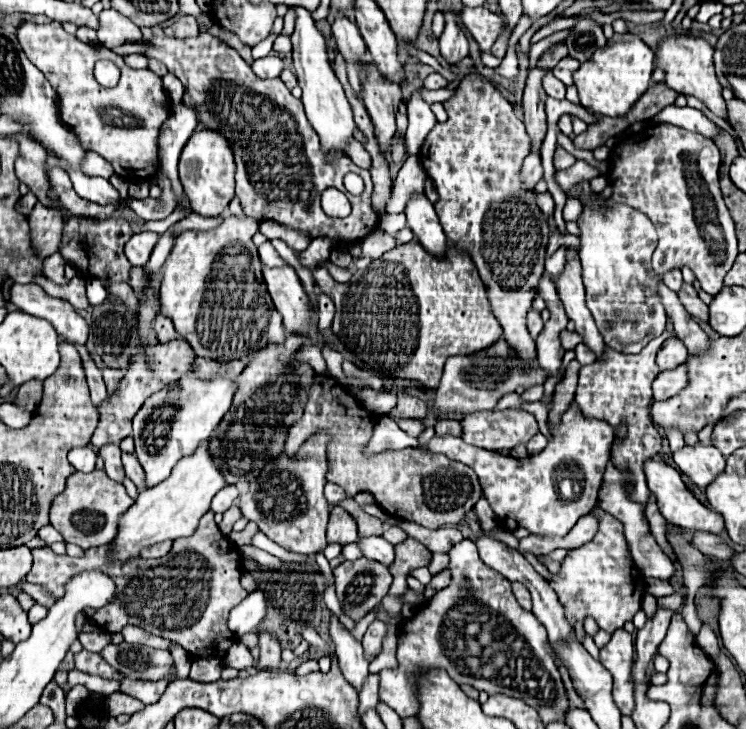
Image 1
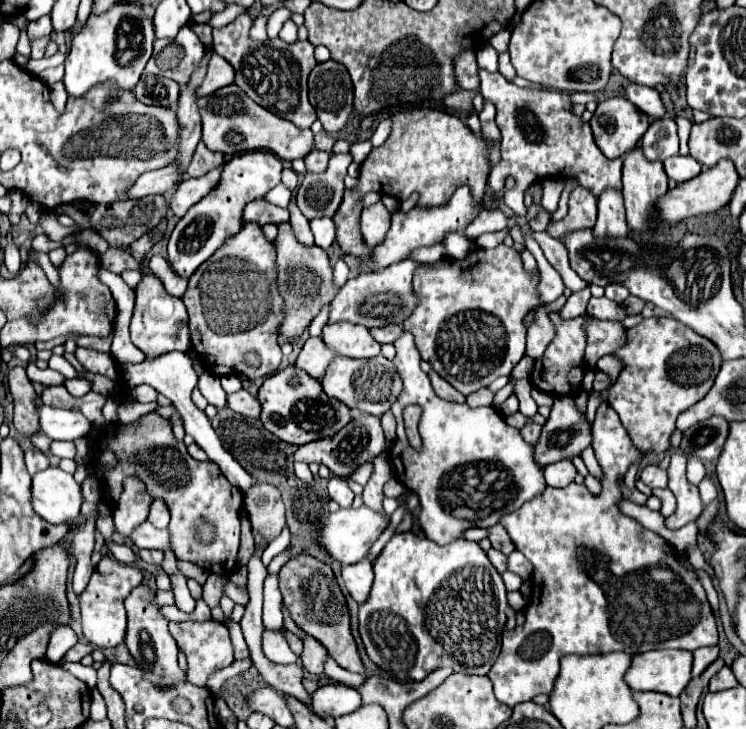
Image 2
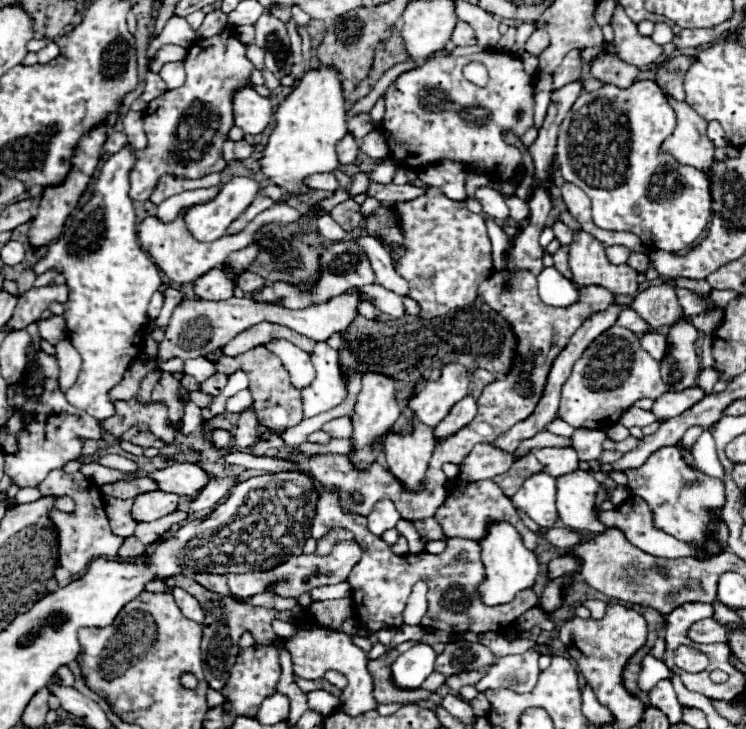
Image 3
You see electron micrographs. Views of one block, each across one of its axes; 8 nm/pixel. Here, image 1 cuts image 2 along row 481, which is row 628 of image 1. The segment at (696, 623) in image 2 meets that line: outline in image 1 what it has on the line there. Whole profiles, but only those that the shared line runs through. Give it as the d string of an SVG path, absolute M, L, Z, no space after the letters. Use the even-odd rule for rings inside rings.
M598 512L598 518L600 528L596 536L588 544L568 552L568 556L562 560L560 574L552 576L550 586L556 590L566 610L566 618L572 624L584 620L586 616L592 616L602 630L614 632L630 622L636 610L640 610L644 596L644 576L628 558L624 524L620 524L608 512Z

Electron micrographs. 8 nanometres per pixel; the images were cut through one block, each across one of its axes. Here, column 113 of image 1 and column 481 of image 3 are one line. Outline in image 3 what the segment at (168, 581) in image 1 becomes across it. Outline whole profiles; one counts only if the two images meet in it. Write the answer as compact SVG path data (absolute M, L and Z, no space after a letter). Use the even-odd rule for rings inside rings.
M314 480L316 488L320 490L320 500L316 504L316 518L312 524L312 538L320 540L324 538L332 528L346 528L354 534L354 540L360 542L360 548L364 554L360 556L360 562L352 568L352 574L348 574L348 582L360 598L352 598L354 602L354 620L358 628L358 636L368 638L372 632L378 632L382 626L402 626L402 612L406 608L408 596L412 592L412 586L418 580L424 580L428 584L428 610L422 618L422 626L428 630L444 630L444 632L500 632L508 628L518 614L532 608L538 598L532 590L520 592L512 602L500 604L500 606L484 606L480 602L480 596L476 592L476 586L480 580L484 580L484 566L480 558L480 544L472 540L462 538L450 538L446 544L446 552L442 554L406 554L396 556L390 552L388 544L374 536L366 526L366 516L356 514L344 514L340 510L338 498L324 490L324 486Z

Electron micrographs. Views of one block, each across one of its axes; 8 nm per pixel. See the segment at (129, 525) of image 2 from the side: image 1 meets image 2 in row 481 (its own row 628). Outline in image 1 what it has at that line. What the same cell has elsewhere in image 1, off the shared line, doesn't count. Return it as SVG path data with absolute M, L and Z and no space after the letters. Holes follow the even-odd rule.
M126 626L122 630L122 636L124 636L124 642L128 642L128 644L144 644L144 646L152 646L158 650L170 650L170 646L172 646L172 642L168 642L166 638L148 634L146 630L140 630L138 626Z

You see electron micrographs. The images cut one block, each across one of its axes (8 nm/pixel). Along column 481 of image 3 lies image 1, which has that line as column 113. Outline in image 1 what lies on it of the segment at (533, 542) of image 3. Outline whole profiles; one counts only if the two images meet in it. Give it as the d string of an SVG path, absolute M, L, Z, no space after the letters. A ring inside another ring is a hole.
M94 470L90 474L76 472L66 480L66 488L56 496L50 506L50 522L64 536L66 542L76 544L84 550L94 546L110 544L118 534L118 518L134 504L126 494L126 488L110 480L104 470Z

